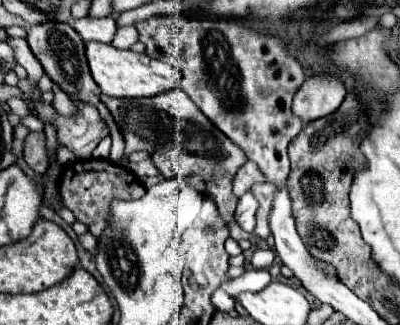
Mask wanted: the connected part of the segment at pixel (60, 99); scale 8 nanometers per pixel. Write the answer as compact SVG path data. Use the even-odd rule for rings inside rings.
M54 87L52 91L54 91L54 103L52 103L52 105L54 105L62 115L70 115L70 113L74 111L74 105L70 103L70 97L68 97L60 87Z

